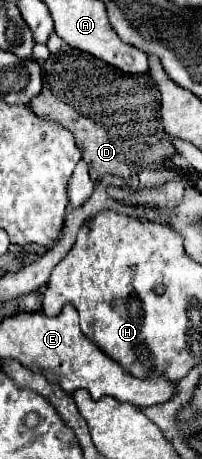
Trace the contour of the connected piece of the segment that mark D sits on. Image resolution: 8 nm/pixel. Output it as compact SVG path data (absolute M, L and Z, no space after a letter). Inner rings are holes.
M64 48L58 54L44 60L42 70L44 70L44 88L30 102L30 108L36 116L48 118L56 126L68 128L74 134L76 146L80 148L82 160L88 164L94 182L102 180L106 174L130 180L144 168L156 170L166 166L166 162L172 156L176 156L176 148L172 148L170 136L166 134L160 120L160 90L156 88L156 82L152 80L150 72L128 76L118 68L112 68L110 64L104 64L102 60L74 48Z

